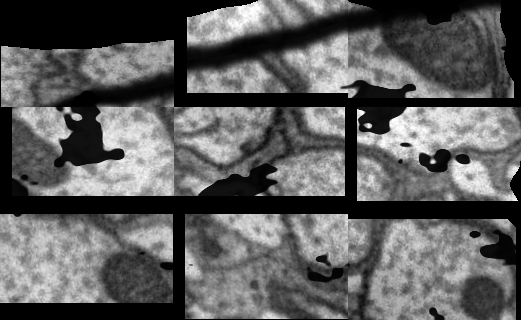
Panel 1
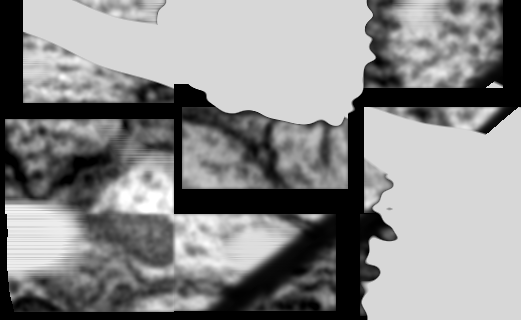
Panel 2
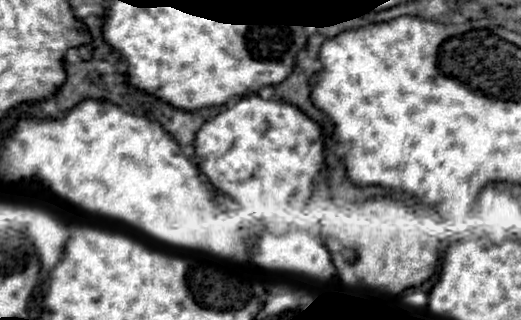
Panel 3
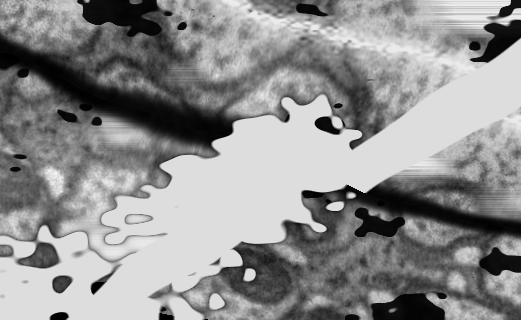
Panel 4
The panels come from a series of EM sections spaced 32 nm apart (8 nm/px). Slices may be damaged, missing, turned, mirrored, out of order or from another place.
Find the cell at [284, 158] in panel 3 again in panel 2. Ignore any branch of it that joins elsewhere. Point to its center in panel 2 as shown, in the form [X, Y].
[336, 145]

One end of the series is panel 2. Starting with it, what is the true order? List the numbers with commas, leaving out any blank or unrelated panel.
2, 4, 3, 1

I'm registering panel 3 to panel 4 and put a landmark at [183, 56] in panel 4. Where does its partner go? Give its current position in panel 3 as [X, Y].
[156, 90]

